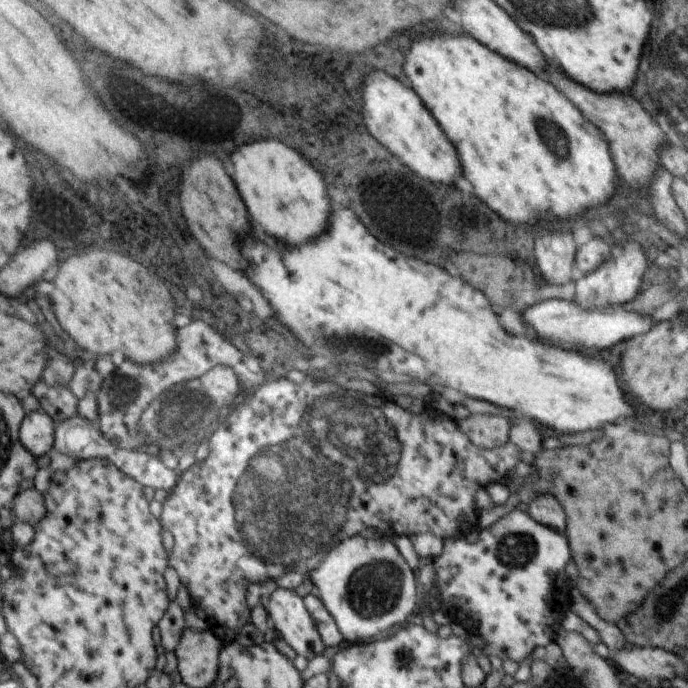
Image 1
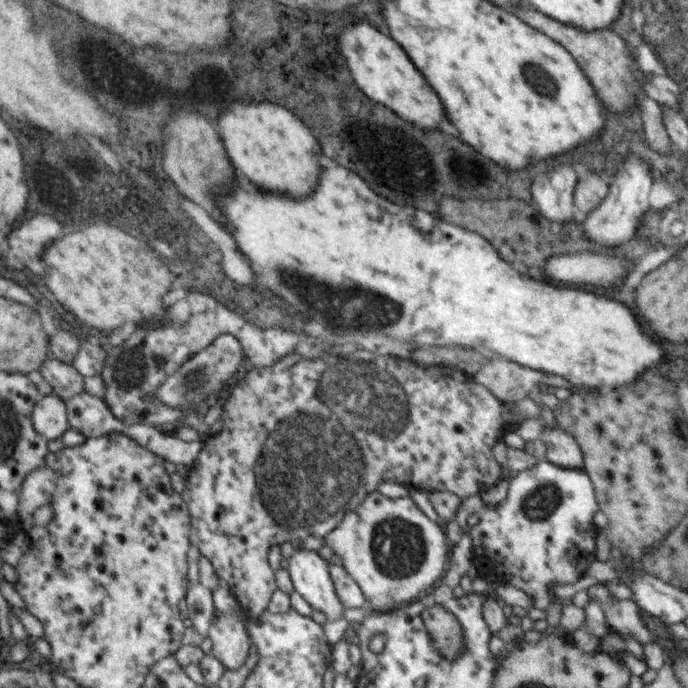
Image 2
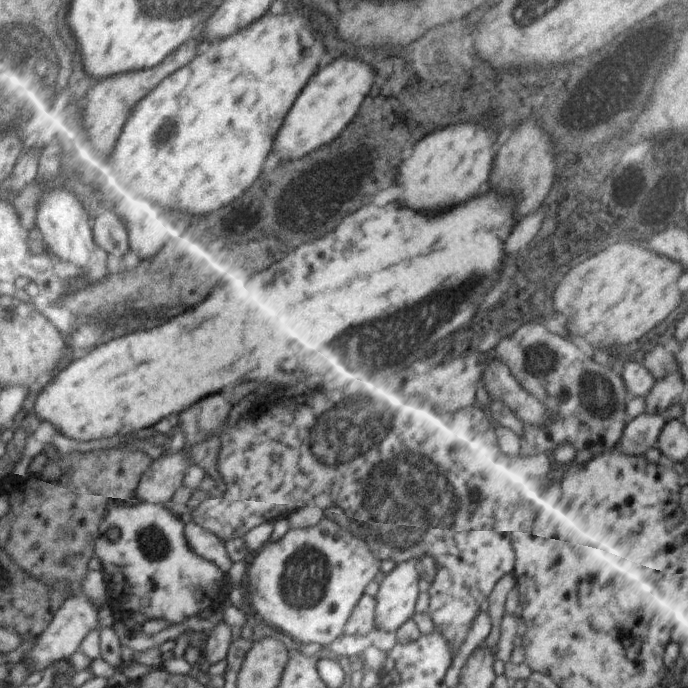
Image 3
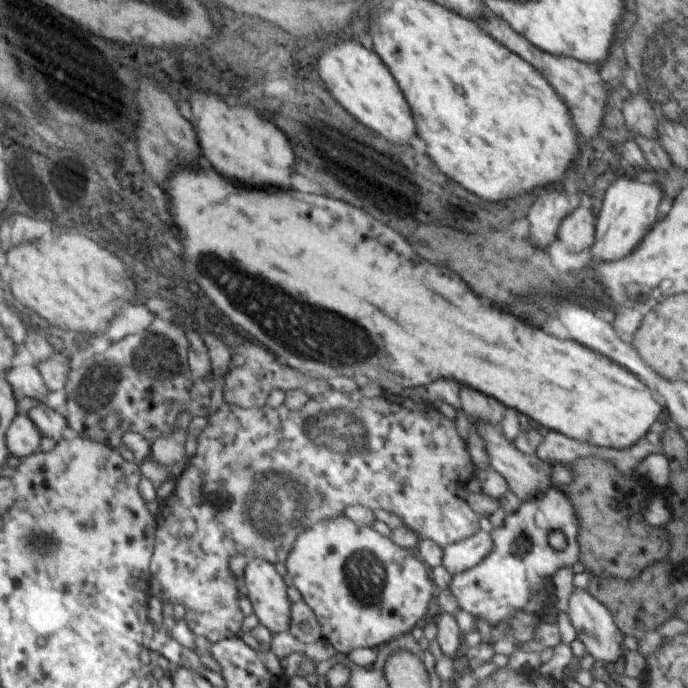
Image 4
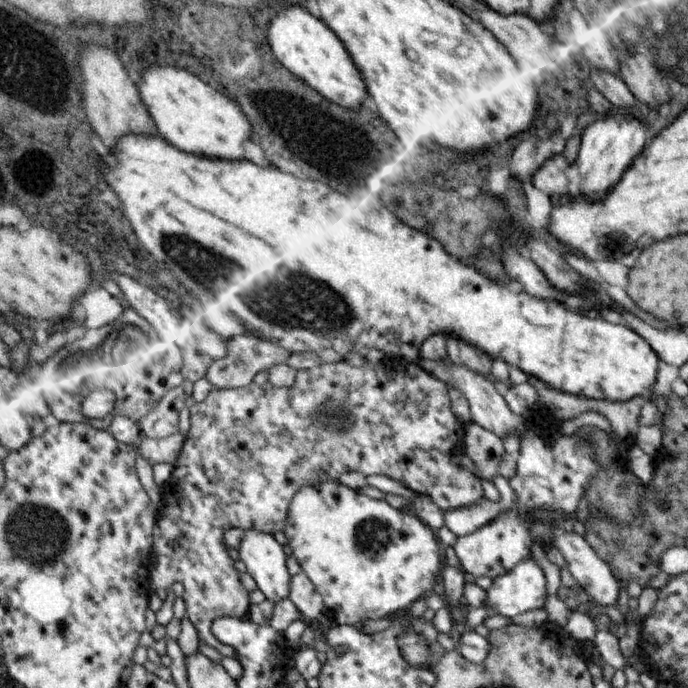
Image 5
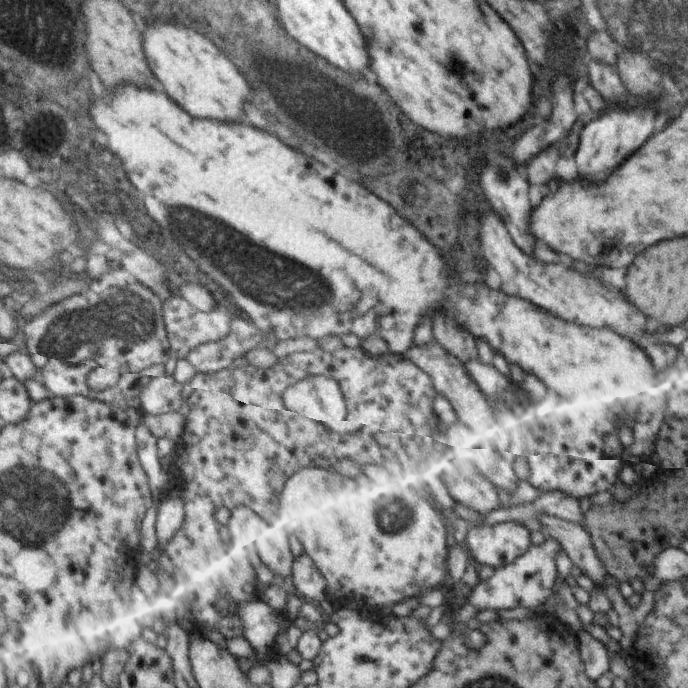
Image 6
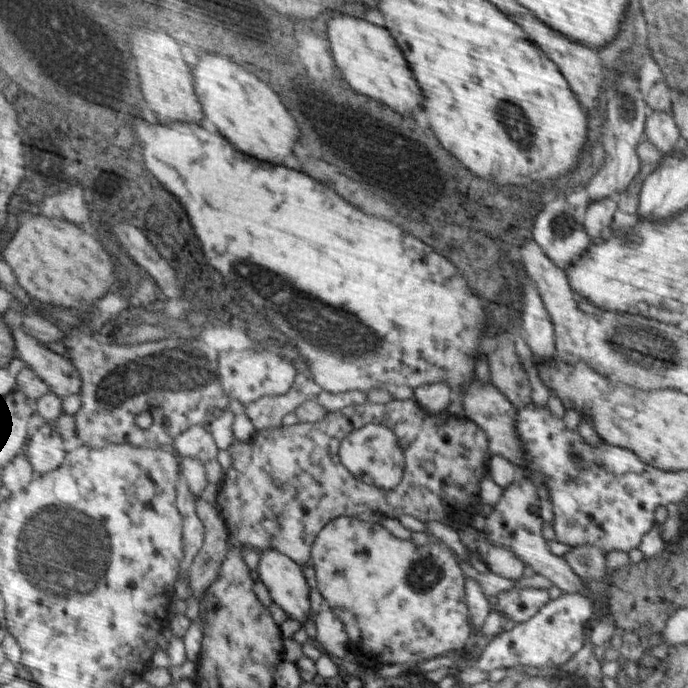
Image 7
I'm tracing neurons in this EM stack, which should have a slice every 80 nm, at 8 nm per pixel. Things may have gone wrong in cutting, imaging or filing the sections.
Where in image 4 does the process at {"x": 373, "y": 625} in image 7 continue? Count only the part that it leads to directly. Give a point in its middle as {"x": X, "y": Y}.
{"x": 366, "y": 590}

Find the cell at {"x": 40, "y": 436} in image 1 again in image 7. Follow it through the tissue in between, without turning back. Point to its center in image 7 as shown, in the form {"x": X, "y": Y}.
{"x": 47, "y": 452}

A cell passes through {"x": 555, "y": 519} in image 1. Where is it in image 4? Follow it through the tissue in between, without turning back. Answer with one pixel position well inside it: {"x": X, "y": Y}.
{"x": 527, "y": 476}

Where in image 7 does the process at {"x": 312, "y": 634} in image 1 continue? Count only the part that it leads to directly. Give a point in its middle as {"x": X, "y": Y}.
{"x": 283, "y": 580}

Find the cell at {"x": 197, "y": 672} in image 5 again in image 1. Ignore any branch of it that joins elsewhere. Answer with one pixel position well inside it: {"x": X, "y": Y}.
{"x": 199, "y": 652}

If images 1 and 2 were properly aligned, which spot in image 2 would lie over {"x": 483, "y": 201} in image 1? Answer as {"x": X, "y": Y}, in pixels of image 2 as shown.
{"x": 484, "y": 155}

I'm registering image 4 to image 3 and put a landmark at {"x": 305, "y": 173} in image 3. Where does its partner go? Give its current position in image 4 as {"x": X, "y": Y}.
{"x": 398, "y": 167}

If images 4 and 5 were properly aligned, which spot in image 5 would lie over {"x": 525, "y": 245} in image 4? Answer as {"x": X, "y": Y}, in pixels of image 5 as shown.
{"x": 507, "y": 205}

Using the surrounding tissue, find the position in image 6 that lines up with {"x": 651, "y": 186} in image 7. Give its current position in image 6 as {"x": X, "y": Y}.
{"x": 588, "y": 127}

